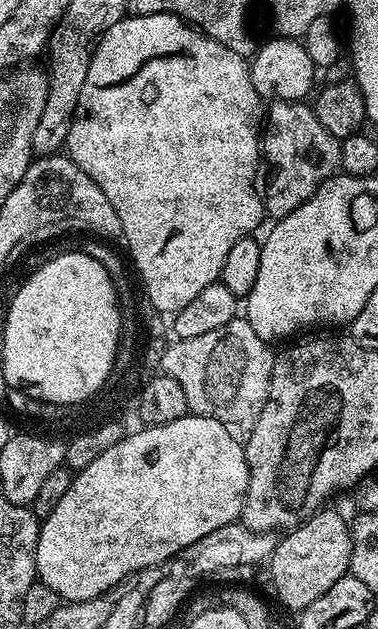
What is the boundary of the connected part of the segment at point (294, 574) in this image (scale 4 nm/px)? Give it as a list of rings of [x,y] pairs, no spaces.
[[[331,508],[320,509],[309,520],[284,532],[275,542],[269,558],[271,585],[284,610],[298,611],[309,607],[309,603],[325,595],[337,579],[348,576],[351,568],[351,527],[346,516],[343,518]]]

